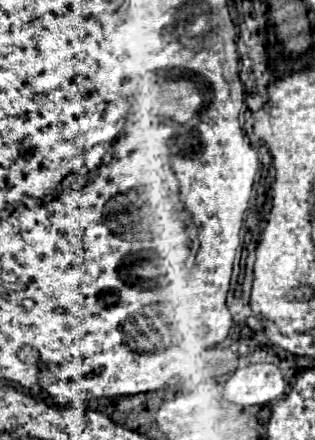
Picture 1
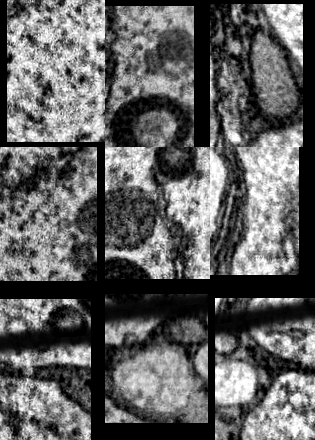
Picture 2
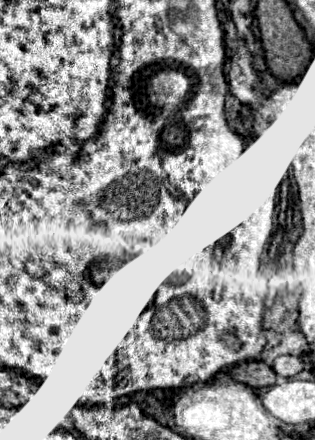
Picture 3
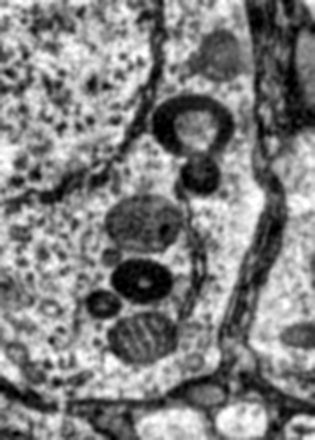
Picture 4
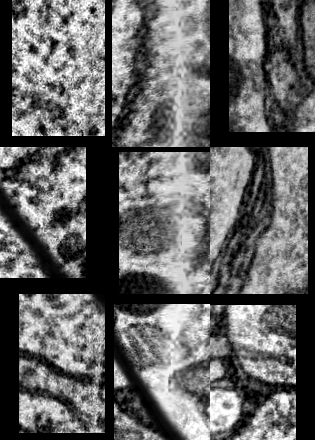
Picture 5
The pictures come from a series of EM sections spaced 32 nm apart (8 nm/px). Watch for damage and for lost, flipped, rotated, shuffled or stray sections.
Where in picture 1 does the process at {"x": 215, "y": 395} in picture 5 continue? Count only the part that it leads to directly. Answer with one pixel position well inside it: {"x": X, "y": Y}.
{"x": 261, "y": 384}

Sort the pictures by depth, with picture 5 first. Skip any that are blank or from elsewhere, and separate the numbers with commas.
5, 3, 2, 4, 1

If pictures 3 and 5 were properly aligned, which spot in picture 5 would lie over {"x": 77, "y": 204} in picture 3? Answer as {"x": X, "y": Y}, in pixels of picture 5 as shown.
{"x": 55, "y": 216}

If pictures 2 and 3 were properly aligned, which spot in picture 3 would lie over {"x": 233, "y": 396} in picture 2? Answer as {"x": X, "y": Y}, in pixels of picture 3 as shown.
{"x": 298, "y": 413}

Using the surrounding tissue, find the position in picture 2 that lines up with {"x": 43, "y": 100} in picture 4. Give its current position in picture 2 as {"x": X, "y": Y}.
{"x": 22, "y": 94}

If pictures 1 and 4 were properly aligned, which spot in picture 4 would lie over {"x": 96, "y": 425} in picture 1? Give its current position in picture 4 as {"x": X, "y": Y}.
{"x": 77, "y": 430}

